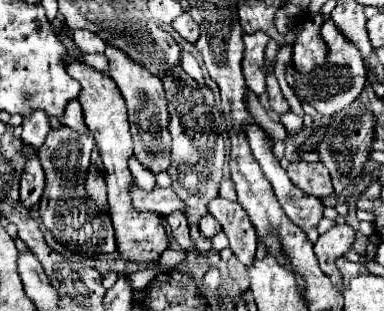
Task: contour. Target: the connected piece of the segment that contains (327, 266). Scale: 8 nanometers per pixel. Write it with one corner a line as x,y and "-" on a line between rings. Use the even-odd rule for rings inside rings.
336,224
328,232
324,232
318,238
318,242
314,244
314,252
320,260
322,272
326,272
326,276
330,276
330,280
334,280
334,284
338,284
338,290
342,290
342,278
340,278
340,272
334,262
352,244
354,244
354,228
348,224

